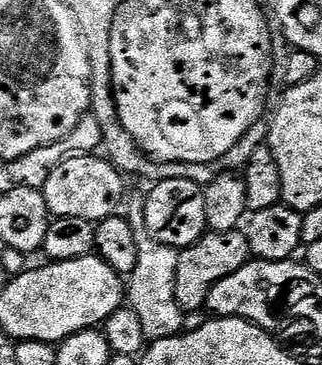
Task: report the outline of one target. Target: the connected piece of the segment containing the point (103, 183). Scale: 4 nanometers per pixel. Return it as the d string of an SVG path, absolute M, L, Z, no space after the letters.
M70 157L51 173L44 192L50 214L53 218L86 219L95 225L104 219L111 218L126 199L125 176L119 174L112 164L97 157Z

